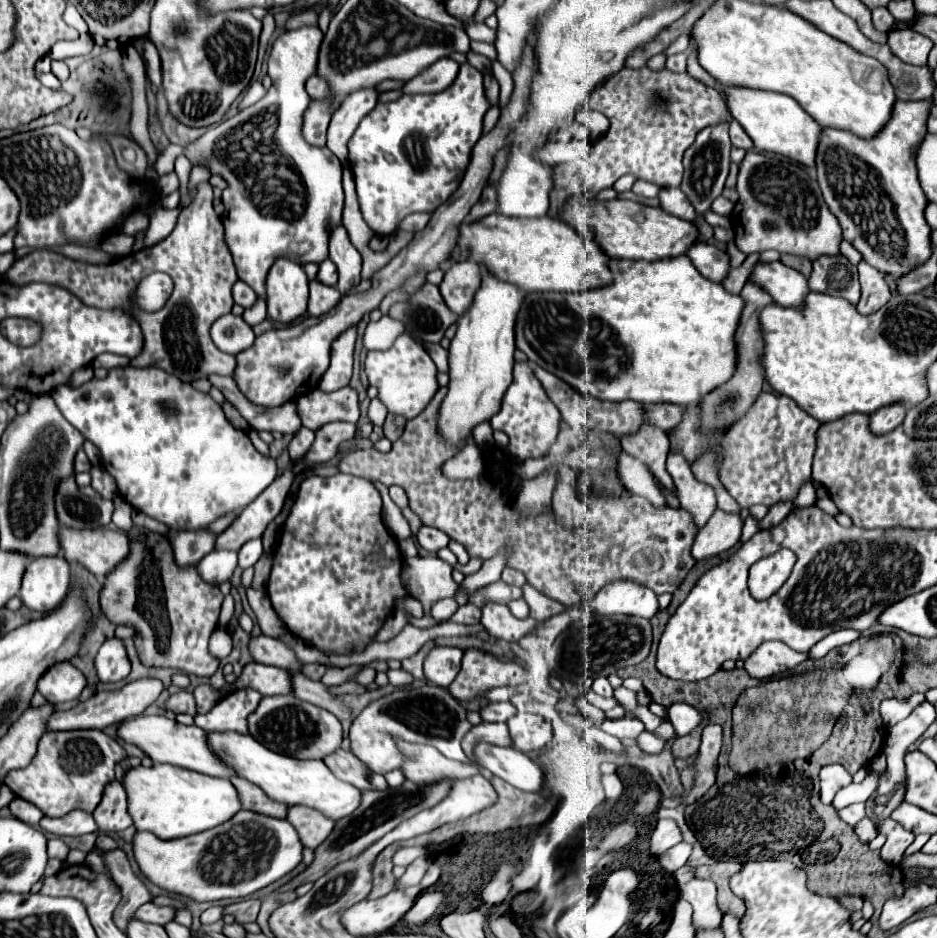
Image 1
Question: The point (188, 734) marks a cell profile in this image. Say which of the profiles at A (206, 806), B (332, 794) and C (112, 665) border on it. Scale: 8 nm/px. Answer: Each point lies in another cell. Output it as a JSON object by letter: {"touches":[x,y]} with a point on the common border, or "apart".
{"A":{"touches":[191,769]},"B":{"touches":[218,756]},"C":"apart"}

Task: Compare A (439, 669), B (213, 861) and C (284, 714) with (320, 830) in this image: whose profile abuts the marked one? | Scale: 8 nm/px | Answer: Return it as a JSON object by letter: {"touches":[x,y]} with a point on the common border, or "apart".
{"A":"apart","B":{"touches":[295,831]},"C":"apart"}

